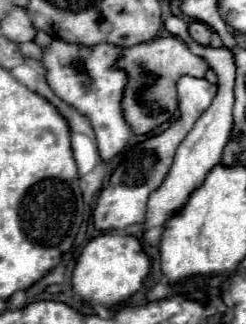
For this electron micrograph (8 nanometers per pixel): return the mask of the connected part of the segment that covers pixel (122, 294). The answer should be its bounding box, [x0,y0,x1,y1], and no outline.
[72,235,150,307]

